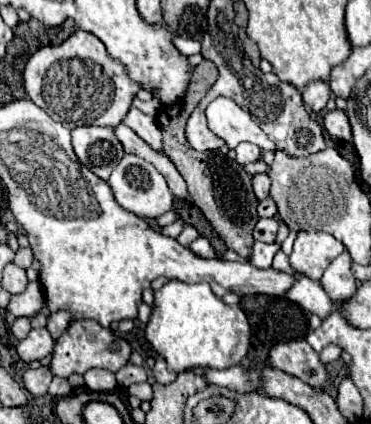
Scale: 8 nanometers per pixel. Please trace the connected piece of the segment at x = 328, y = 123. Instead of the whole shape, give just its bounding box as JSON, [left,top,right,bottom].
[325,109,351,141]

